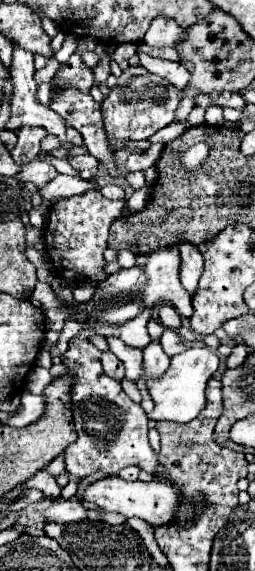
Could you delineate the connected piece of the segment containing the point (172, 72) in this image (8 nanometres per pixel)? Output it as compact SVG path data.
M139 52L139 58L141 58L141 66L147 72L151 72L155 76L161 76L163 80L171 82L171 86L175 86L177 90L183 90L187 86L191 74L187 72L187 68L183 68L183 64L159 60L159 58L151 58L151 56L143 54L143 52Z

